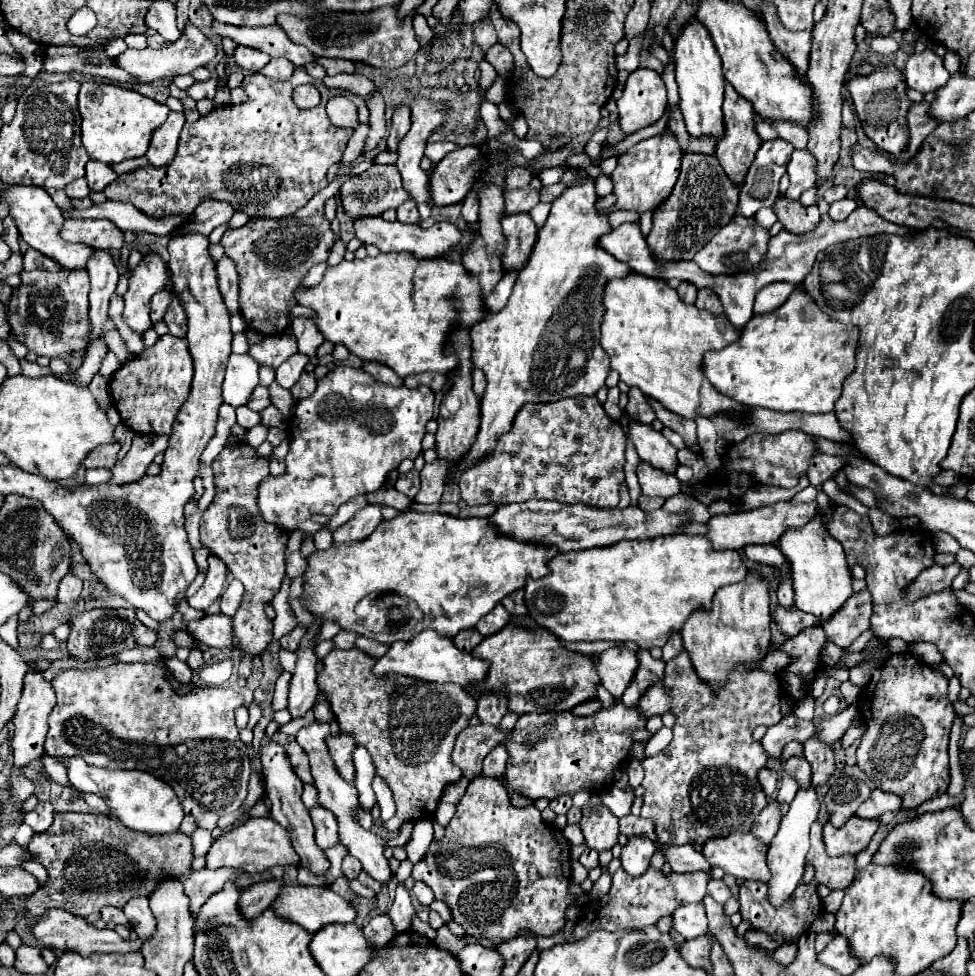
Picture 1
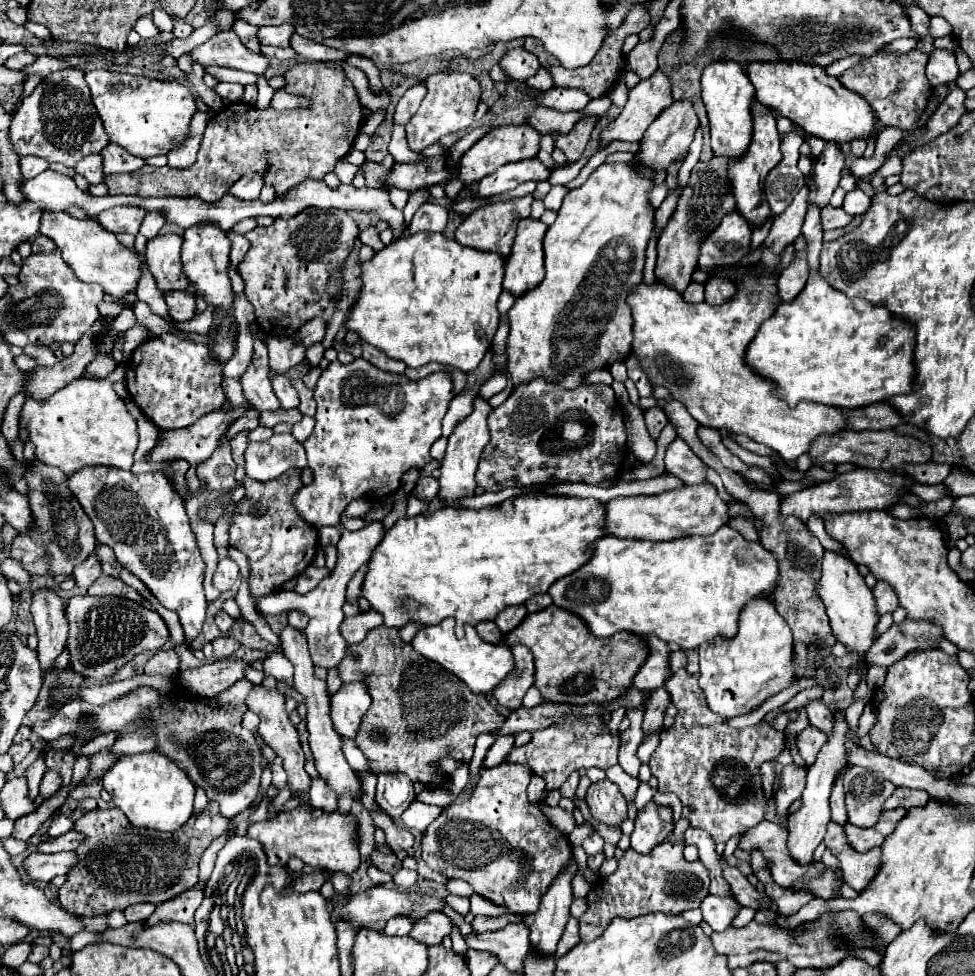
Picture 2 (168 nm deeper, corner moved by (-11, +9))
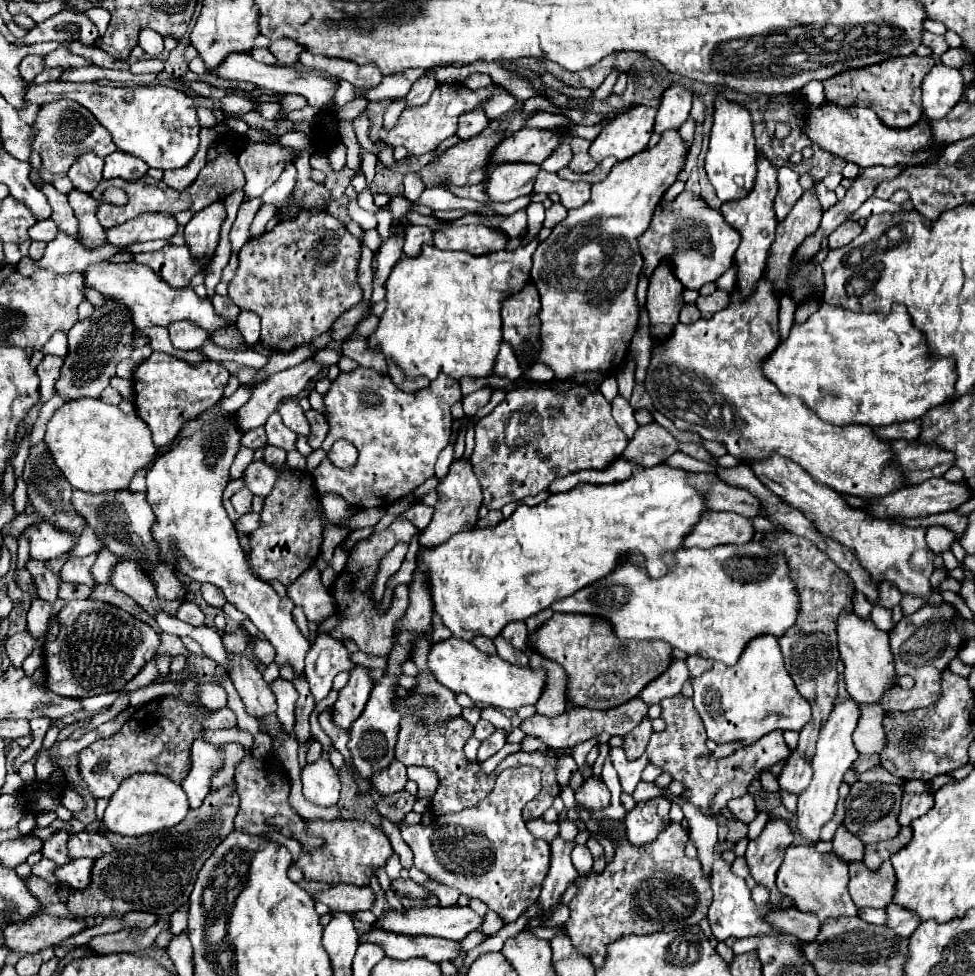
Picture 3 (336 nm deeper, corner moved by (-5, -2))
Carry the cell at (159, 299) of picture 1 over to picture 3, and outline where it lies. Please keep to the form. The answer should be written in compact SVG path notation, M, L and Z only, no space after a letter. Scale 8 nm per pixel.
M177 321L169 327L169 335L171 335L171 343L175 349L181 351L193 351L199 349L205 341L207 341L207 333L201 327L195 327L189 321Z

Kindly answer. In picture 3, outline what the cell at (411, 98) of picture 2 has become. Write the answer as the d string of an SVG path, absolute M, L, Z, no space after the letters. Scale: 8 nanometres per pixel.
M429 69L421 79L417 79L411 87L411 91L407 93L407 107L417 107L429 101L433 89L437 87L437 79L435 79L435 71Z

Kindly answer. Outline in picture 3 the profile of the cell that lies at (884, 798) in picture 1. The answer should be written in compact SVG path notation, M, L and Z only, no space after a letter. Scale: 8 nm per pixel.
M925 793L925 795L903 795L899 823L901 825L911 825L913 819L925 815L931 807L933 807L933 795L931 793Z

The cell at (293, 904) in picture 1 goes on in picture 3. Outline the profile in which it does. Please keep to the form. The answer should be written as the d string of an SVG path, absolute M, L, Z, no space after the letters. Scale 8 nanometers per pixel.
M421 907L421 909L407 909L407 913L401 911L391 911L383 919L377 919L379 927L393 931L393 933L403 933L403 935L431 935L431 937L441 937L449 941L463 941L471 931L479 931L483 925L483 917L477 915L471 907Z

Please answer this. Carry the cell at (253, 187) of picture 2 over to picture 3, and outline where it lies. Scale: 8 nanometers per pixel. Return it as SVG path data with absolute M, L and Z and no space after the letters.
M255 143L239 153L239 165L245 175L245 199L257 199L269 189L285 165L291 163L297 153L281 143Z

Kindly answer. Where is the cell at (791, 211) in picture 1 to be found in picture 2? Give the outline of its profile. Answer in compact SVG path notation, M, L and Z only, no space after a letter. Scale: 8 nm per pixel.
M831 204L821 208L821 224L823 224L823 230L831 230L831 228L841 228L841 226L847 226L851 222L853 216L845 214L843 208L833 208Z

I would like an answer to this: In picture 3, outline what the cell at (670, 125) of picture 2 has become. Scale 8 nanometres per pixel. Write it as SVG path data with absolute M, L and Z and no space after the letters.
M673 83L673 87L669 87L665 95L661 95L661 107L657 109L655 119L655 133L661 135L667 129L679 129L689 117L691 97L693 93L685 85Z

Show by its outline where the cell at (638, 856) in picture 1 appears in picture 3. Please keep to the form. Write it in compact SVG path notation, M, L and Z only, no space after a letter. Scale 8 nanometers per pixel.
M653 797L649 801L637 803L625 815L627 839L637 847L651 843L661 831L661 827L669 823L669 807L671 801L665 797Z

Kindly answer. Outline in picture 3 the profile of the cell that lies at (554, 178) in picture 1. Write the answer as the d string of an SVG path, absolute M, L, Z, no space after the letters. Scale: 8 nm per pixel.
M499 163L487 181L487 195L501 203L529 195L539 169L539 165L531 163Z

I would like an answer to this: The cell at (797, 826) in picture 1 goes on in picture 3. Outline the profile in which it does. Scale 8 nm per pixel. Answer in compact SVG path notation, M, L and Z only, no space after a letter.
M847 699L843 703L837 703L831 711L831 715L827 717L827 721L821 727L821 735L817 741L817 751L813 755L813 779L809 783L809 787L799 795L799 805L797 805L797 815L799 815L799 823L797 829L807 837L807 839L819 839L819 831L821 827L833 817L837 799L839 799L839 785L843 783L843 775L845 771L853 765L853 761L859 757L855 745L853 745L853 731L857 727L857 721L861 717L861 709L853 699Z

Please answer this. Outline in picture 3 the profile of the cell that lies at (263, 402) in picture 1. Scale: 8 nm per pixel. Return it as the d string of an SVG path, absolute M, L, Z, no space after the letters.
M287 399L287 401L279 407L279 415L281 415L283 423L285 423L291 431L295 431L297 435L303 435L303 437L309 435L309 423L307 423L305 413L303 413L303 409L301 409L301 405L299 405L297 401L289 401L289 399Z

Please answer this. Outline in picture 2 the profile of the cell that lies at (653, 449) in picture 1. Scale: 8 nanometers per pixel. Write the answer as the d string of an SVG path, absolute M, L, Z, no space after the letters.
M675 438L665 452L665 470L681 478L685 484L703 484L705 480L705 464L699 456L689 448L683 438Z

